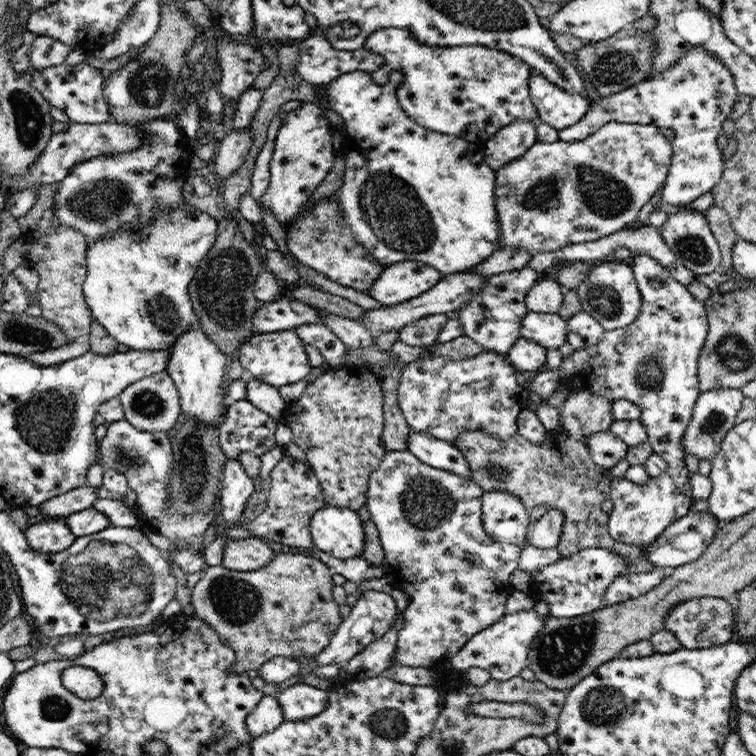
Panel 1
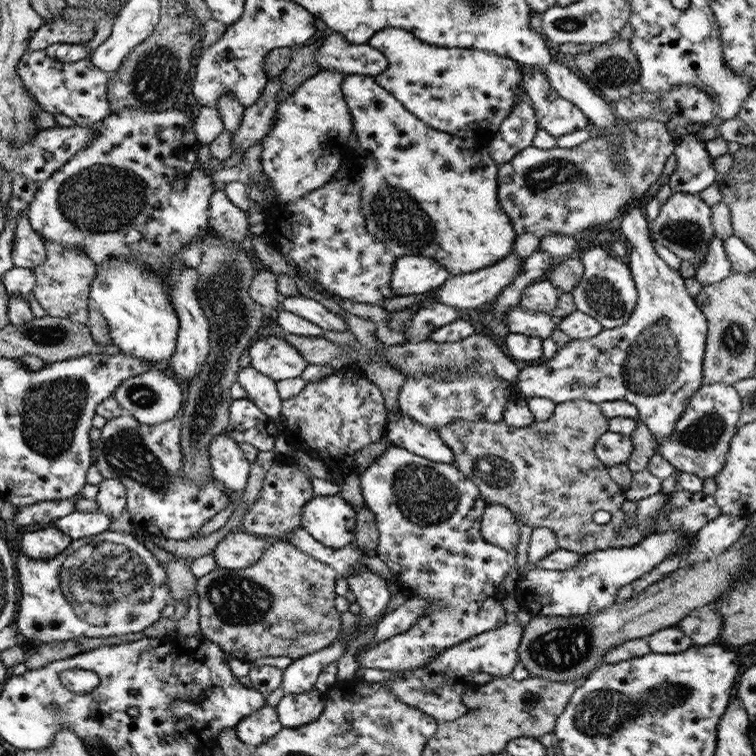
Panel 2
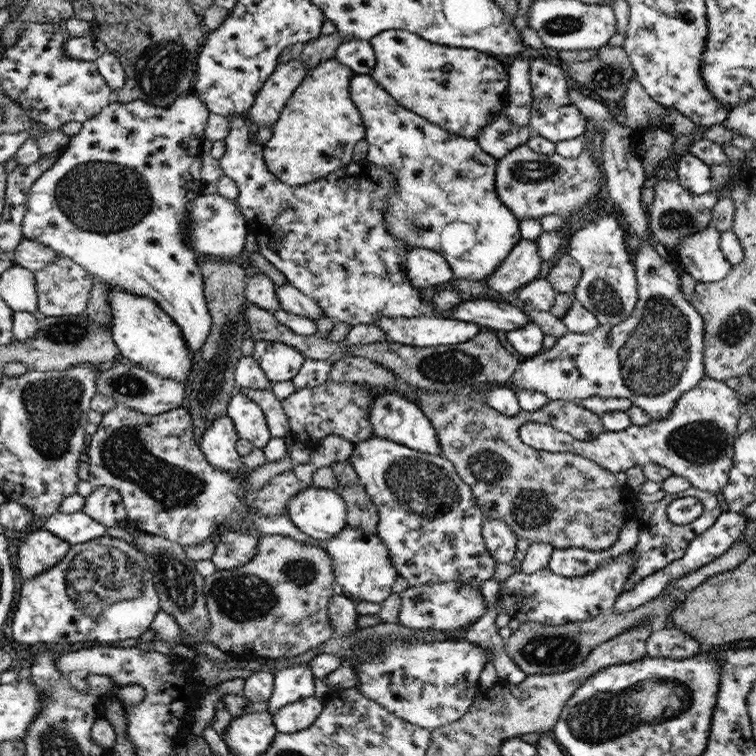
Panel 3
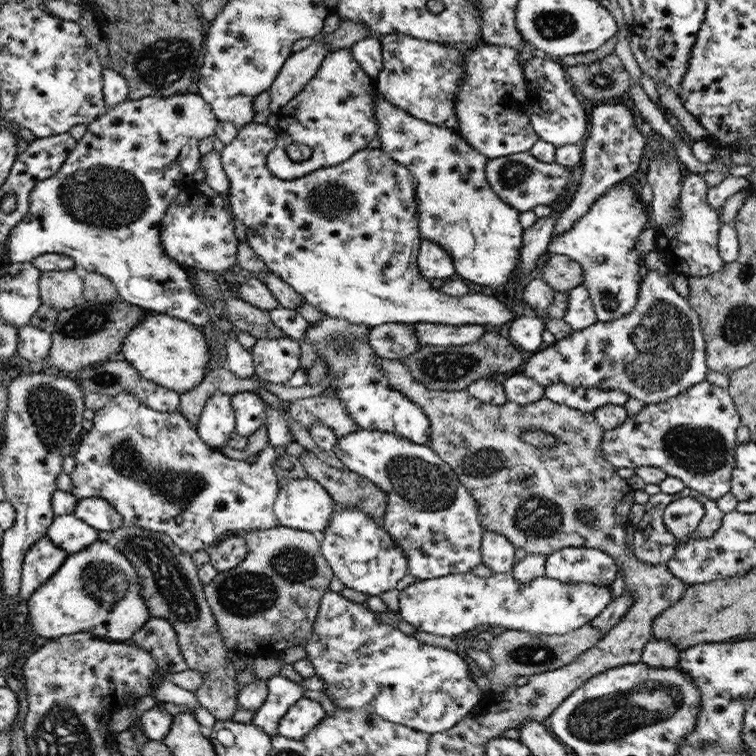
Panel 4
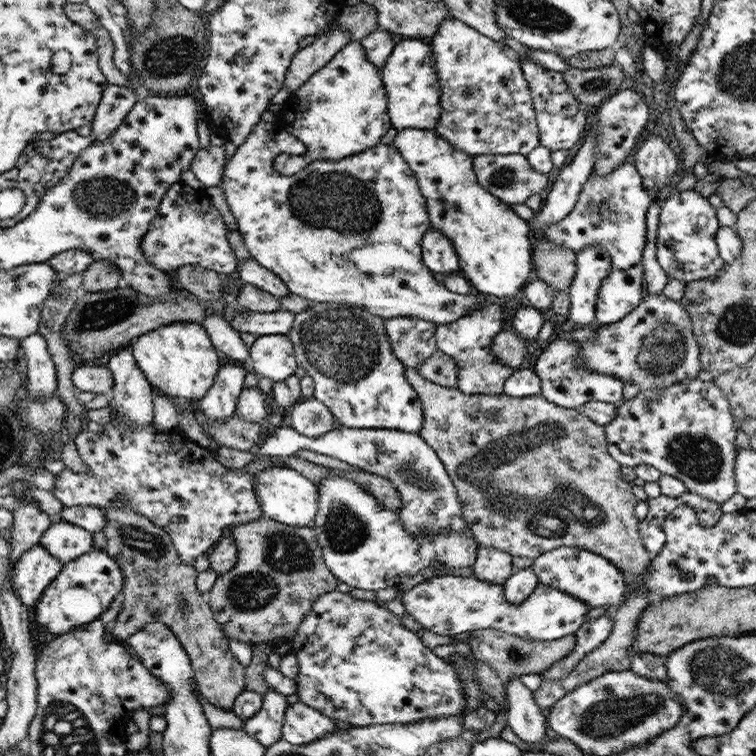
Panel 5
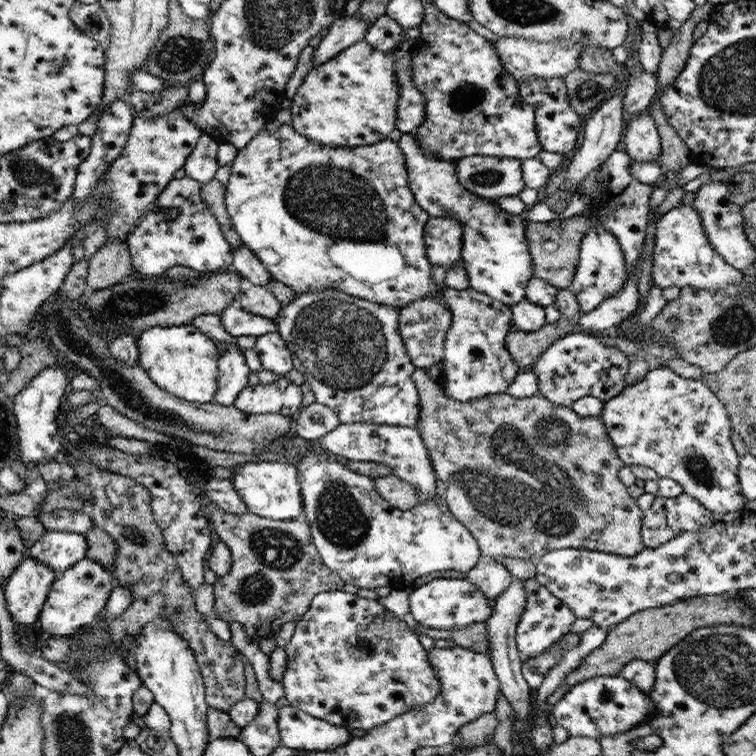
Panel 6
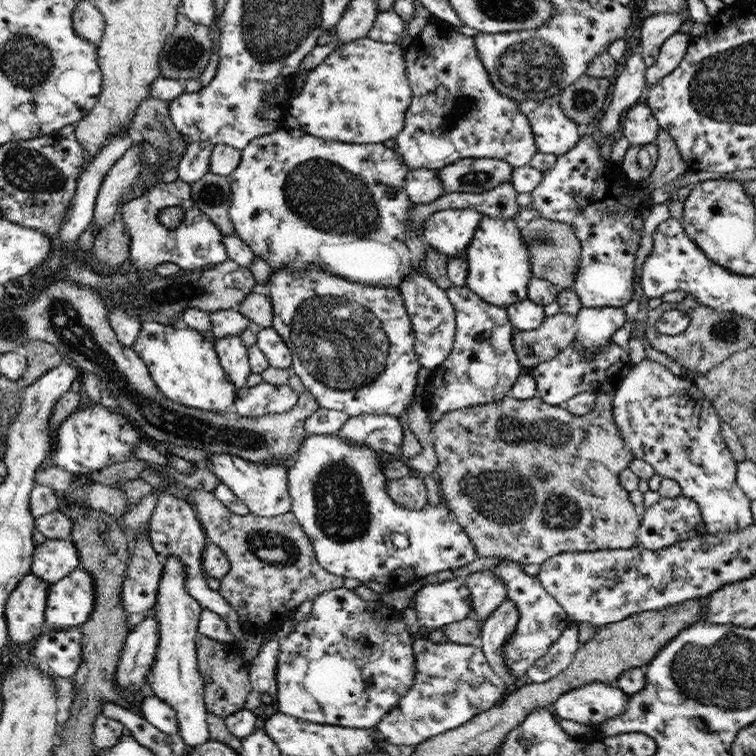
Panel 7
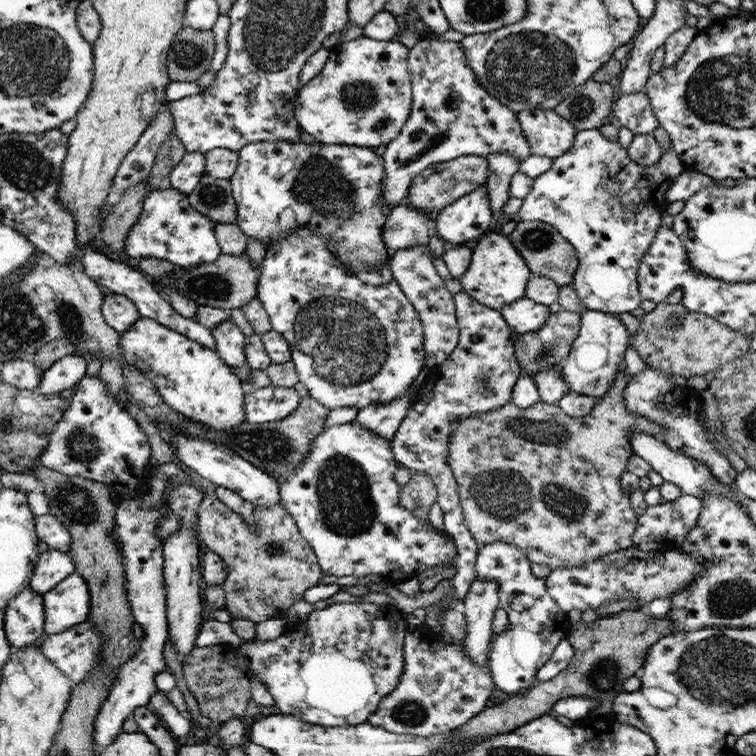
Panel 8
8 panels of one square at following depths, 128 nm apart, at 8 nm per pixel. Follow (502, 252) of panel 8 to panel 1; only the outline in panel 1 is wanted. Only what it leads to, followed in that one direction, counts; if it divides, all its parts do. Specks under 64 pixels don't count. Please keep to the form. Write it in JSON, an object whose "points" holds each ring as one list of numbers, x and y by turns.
{"points":[[392,70,390,76,388,76,388,84,380,86,371,77,370,73,362,71,348,72,348,74,338,75,338,78,331,80,328,84,324,85,323,89,325,94,323,98,330,110,332,110,332,117,340,118,344,120,346,124,346,132,354,144,354,150,358,154,348,154,346,162,348,162,348,168,345,166,345,175,342,178,343,184,340,189,335,192,336,198,338,198,339,209,343,210,342,218,350,230,351,234,354,235,356,242,359,245,364,245,376,258,376,262,380,262,384,268,396,264,396,262,424,262,428,266,432,266,435,270,440,271,444,275,452,273,464,273,468,269,474,269,478,265,482,265,482,262,490,258,496,250,501,248,500,238,500,225,497,215,497,210,494,204,494,188,496,185,496,171,494,171,488,164,486,164,483,158,483,152,481,145,475,145,471,142,452,136,450,134,440,134,427,130,423,126,419,126,414,120,408,118,409,114,400,106,396,96,396,88,403,80,404,76,402,72,396,72]]}

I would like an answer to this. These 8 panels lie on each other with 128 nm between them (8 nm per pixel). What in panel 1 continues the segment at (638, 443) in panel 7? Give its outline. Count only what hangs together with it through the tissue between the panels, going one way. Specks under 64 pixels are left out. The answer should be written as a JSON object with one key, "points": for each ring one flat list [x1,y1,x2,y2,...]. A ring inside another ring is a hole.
{"points":[[715,388,701,392,681,440,685,454,694,454,698,460,711,461,718,454,726,434,736,426,737,414,744,400,741,389],[608,430,589,436,587,438,587,447,593,461,604,470,610,470,619,460,625,458,628,446]]}

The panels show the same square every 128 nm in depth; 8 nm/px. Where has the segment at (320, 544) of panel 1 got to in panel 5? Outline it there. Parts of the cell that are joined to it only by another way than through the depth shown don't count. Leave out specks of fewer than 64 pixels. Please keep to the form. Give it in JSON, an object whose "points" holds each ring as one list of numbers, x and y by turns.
{"points":[[270,467,254,475,253,490,261,502,264,517,288,526,307,527,318,510,318,489,314,482,290,467]]}

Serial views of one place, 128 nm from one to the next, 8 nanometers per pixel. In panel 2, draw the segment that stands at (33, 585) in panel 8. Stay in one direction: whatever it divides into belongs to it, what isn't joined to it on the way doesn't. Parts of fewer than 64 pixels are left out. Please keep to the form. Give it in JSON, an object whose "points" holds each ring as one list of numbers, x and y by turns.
{"points":[[74,511,67,517,62,517,51,522,51,526,70,535,73,540,102,534,110,528,112,518,101,512]]}

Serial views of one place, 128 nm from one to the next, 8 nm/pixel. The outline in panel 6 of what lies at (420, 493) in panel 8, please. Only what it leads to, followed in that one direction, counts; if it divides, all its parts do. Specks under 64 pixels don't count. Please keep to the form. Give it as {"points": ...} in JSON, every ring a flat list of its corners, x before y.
{"points":[[390,474,384,477,374,478,376,490,392,506,400,510,415,510,419,502,418,489,411,486,410,483,401,478]]}

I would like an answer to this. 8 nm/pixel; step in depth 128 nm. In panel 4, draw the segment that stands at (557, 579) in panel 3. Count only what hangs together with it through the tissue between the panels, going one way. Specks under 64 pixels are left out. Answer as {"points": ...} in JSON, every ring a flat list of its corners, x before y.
{"points":[[511,572,480,577,473,573,449,574,438,578,429,578,408,585,399,592,401,619,408,622,416,630,438,636,456,638,458,635,473,630,478,626,505,628,507,630,524,631,532,635,562,636,577,630,596,619,598,614,612,602,611,586,598,586,585,582,560,582,546,575,532,582,516,582]]}

